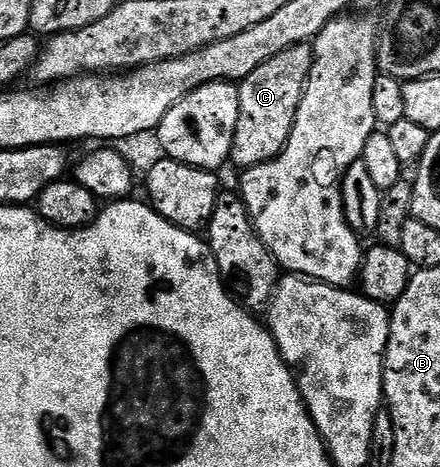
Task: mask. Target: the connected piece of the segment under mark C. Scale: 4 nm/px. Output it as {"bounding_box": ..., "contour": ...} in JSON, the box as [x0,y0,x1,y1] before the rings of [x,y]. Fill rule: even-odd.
{"bounding_box":[229,43,313,169],"contour":[[[300,43],[294,47],[283,49],[283,53],[275,53],[271,61],[263,61],[255,73],[251,73],[239,84],[239,125],[235,125],[235,137],[231,145],[229,163],[237,169],[263,165],[279,157],[291,137],[291,129],[295,125],[295,113],[301,104],[305,92],[305,82],[309,79],[313,64],[313,49],[310,44]]]}

